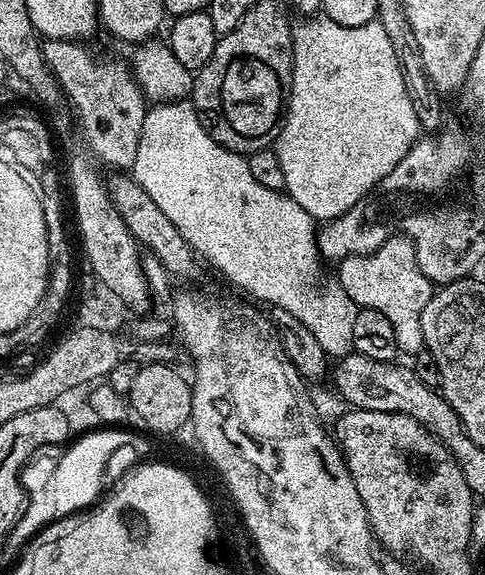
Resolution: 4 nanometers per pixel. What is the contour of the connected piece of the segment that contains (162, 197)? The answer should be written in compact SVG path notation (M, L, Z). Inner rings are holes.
M191 101L161 102L145 113L138 156L134 156L130 174L142 192L146 192L146 196L150 196L167 216L170 224L178 228L193 251L214 269L220 270L226 281L233 282L252 298L269 302L269 307L298 316L298 320L310 328L314 340L322 344L329 359L339 360L345 354L353 353L354 316L358 307L340 285L323 286L320 283L322 259L320 249L316 247L318 222L283 189L271 190L258 184L250 172L247 157L218 144L203 126Z

